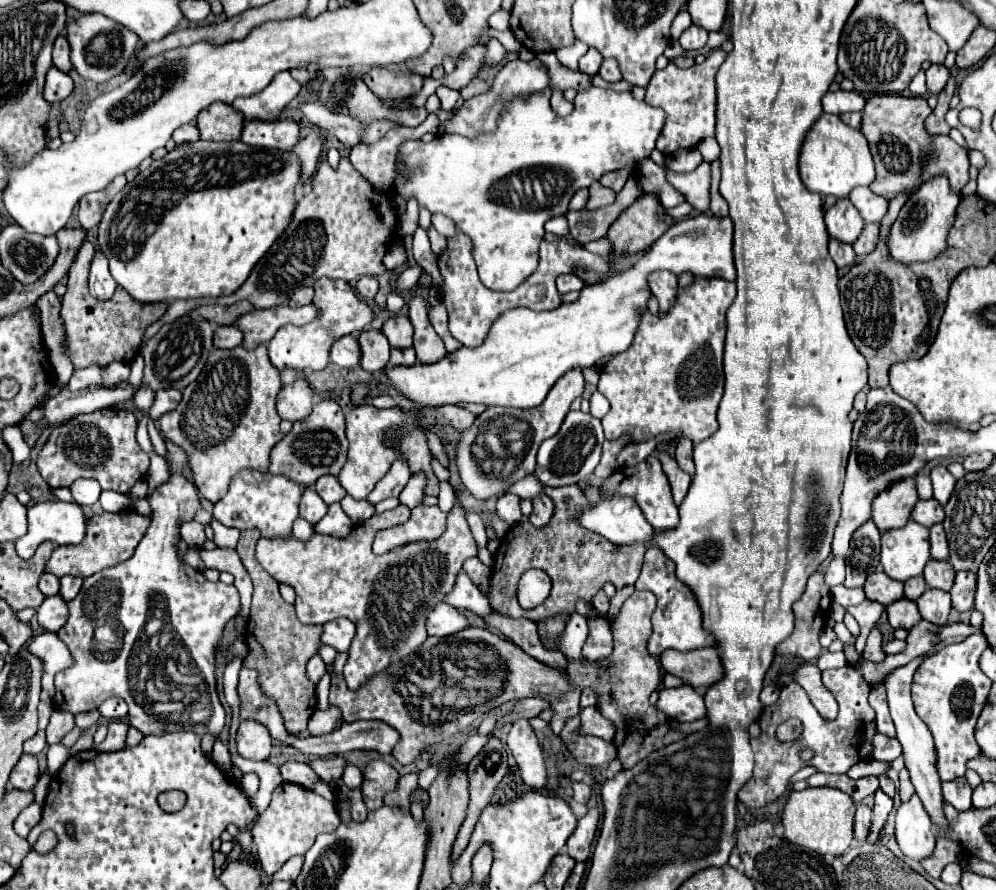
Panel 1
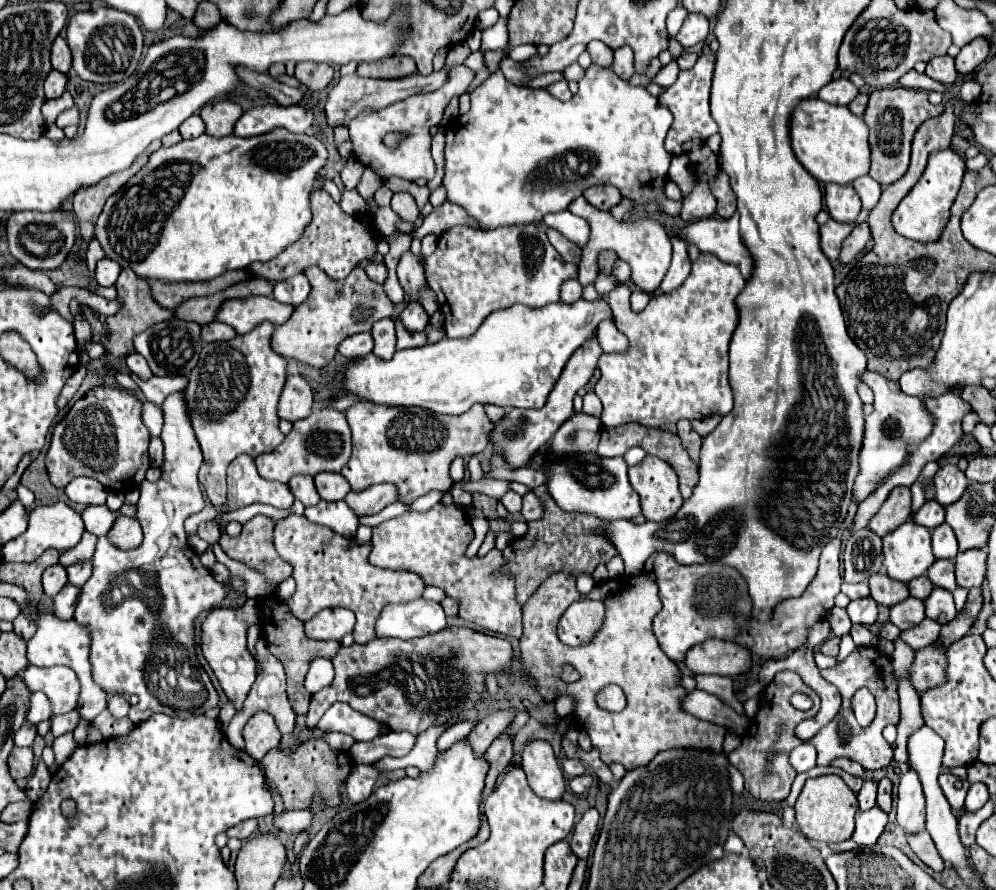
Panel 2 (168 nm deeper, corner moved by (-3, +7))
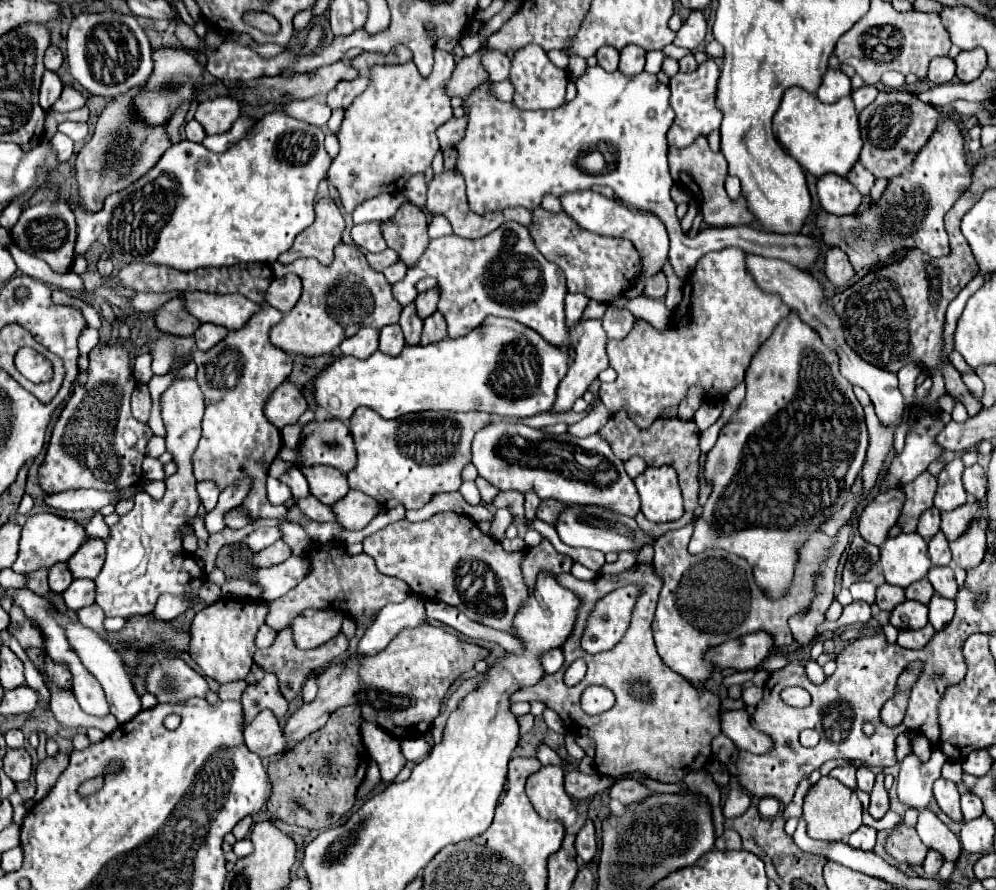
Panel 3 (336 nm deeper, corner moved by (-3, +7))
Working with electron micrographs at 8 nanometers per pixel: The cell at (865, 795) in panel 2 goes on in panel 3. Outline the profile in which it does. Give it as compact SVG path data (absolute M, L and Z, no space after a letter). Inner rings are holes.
M859 766L857 768L857 788L871 794L873 784L875 784L875 774L867 766Z

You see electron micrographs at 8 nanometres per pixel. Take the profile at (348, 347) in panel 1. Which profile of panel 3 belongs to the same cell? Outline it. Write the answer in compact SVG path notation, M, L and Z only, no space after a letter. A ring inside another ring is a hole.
M361 328L355 336L347 338L341 344L341 354L355 356L355 358L369 358L377 350L379 332L373 328Z

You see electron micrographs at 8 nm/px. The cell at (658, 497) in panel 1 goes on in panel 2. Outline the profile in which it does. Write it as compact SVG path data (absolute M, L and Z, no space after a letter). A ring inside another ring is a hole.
M645 456L645 460L637 466L629 468L629 480L633 490L641 496L641 512L647 520L651 522L661 522L671 518L673 514L677 514L677 510L683 504L683 498L679 494L679 482L677 482L677 474L675 470L661 458L655 456Z

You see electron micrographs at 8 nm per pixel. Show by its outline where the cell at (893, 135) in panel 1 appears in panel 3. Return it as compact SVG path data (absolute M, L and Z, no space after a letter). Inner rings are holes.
M881 90L879 96L859 114L863 136L863 150L859 158L861 164L865 164L875 178L891 180L893 176L899 176L911 166L925 140L929 140L931 132L939 124L939 118L941 112L935 106L921 102L911 90Z

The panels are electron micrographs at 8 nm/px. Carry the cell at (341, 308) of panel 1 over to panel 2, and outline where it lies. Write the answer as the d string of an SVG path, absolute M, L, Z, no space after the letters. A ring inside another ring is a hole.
M317 266L305 268L303 274L311 284L309 298L299 304L293 310L291 318L285 324L277 326L271 336L271 348L287 360L293 358L315 368L325 368L333 360L337 346L347 336L353 336L357 332L371 332L377 320L393 316L395 304L387 298L381 284L375 284L367 278L363 266L355 266L353 272L343 280L325 276L325 272L321 272Z

